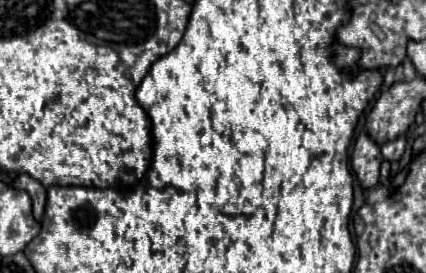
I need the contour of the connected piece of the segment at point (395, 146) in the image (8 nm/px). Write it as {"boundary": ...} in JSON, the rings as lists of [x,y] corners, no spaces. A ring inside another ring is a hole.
{"boundary":[[[400,136],[400,138],[396,138],[396,140],[390,140],[390,142],[386,142],[386,144],[382,144],[382,156],[386,158],[386,160],[398,160],[400,156],[402,156],[402,152],[404,152],[404,146],[406,146],[406,140],[404,140],[404,136]]]}

